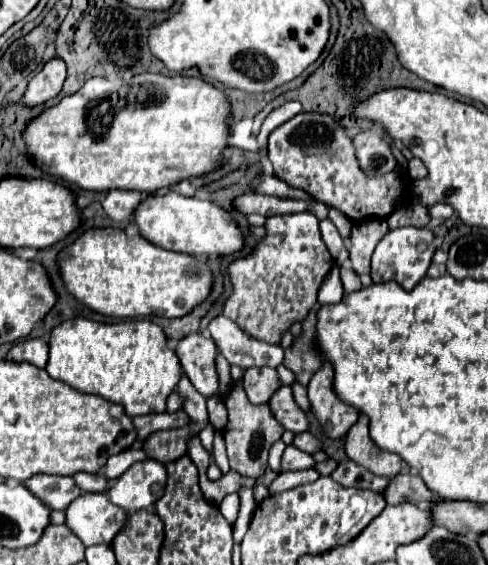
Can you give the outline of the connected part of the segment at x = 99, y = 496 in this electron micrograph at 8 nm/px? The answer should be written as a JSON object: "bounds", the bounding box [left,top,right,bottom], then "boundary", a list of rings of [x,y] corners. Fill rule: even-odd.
{"bounds":[65,492,127,544],"boundary":[[[85,492],[75,498],[65,510],[65,526],[85,544],[109,544],[123,522],[127,512],[109,502],[105,492]]]}

